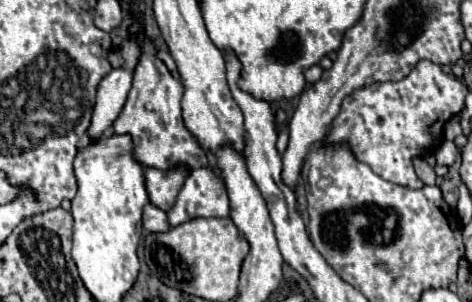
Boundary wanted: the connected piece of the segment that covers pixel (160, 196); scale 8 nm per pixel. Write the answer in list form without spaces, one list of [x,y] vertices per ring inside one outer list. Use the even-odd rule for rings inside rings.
[[[176,166],[170,170],[158,170],[158,168],[146,168],[146,190],[150,196],[150,202],[162,210],[170,210],[178,196],[178,184],[182,186],[188,176],[186,166]]]

